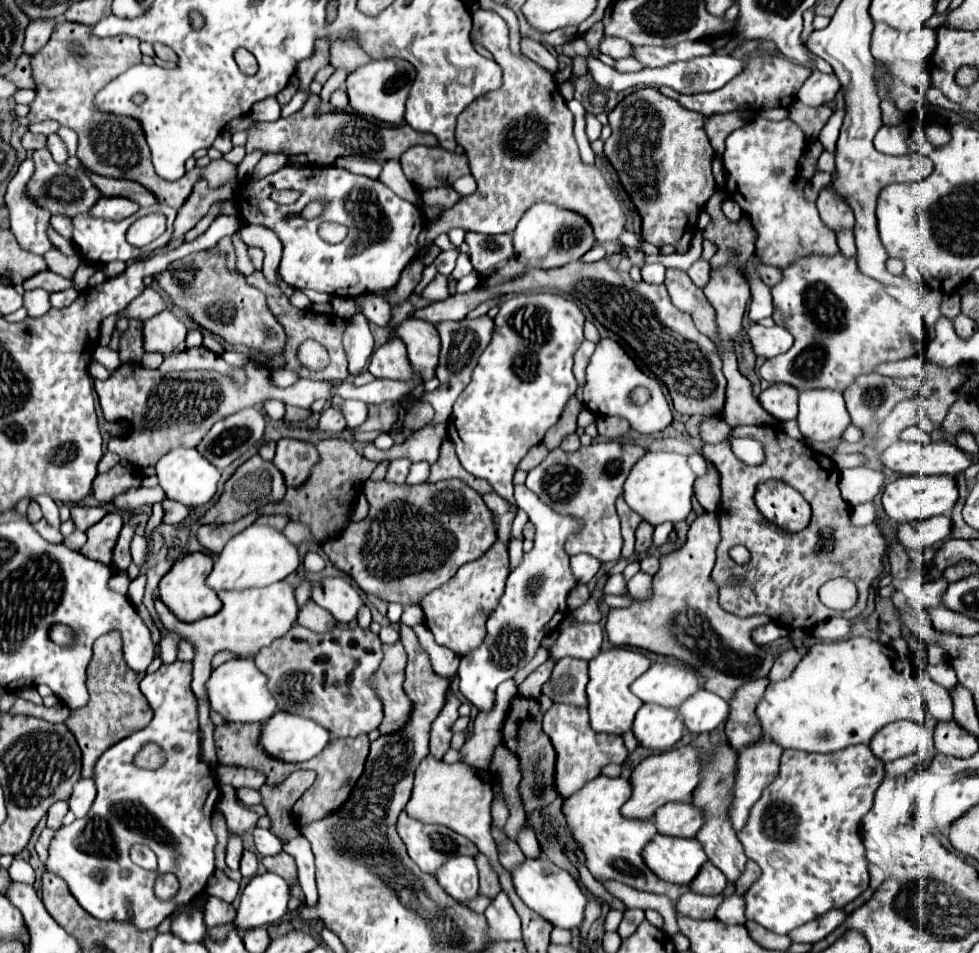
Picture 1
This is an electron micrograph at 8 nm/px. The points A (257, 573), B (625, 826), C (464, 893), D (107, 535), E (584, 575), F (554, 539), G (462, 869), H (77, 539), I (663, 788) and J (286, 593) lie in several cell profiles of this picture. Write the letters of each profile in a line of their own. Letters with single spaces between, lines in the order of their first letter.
A
B
C G
D
E
F
H
I
J

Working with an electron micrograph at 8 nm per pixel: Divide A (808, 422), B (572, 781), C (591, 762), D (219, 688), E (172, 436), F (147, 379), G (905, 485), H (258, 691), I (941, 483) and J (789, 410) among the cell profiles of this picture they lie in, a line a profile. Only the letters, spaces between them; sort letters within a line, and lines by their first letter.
A
B C
D H
E F
G I
J

